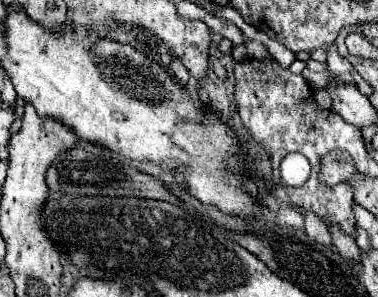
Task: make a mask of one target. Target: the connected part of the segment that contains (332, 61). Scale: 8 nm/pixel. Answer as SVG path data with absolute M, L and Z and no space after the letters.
M335 44L329 46L329 58L327 58L327 64L329 64L329 70L331 70L335 76L339 76L339 74L353 74L353 72L355 72L353 64L351 64L349 60L345 60L345 58L337 52Z

